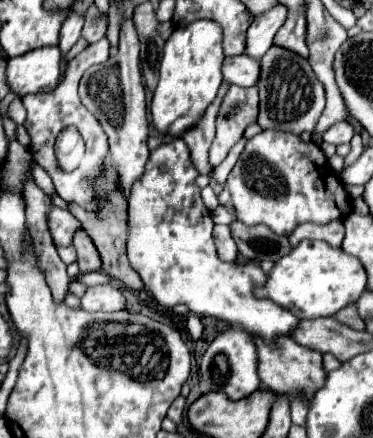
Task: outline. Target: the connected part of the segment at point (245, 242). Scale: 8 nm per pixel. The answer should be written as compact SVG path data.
M238 220L230 224L232 238L238 246L238 252L248 260L272 260L276 262L284 254L290 252L290 244L286 236L274 234L270 228L264 228L264 224L258 226L246 226Z

